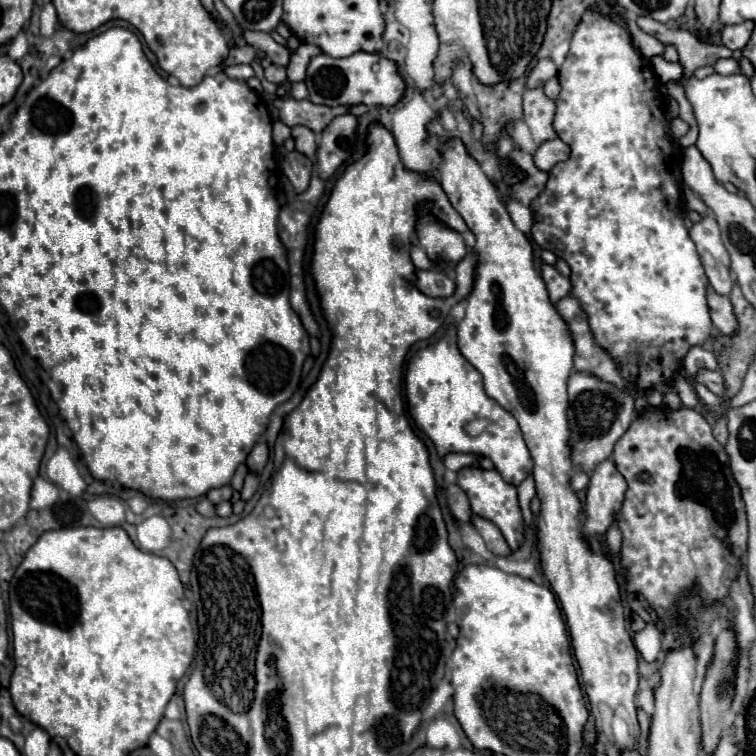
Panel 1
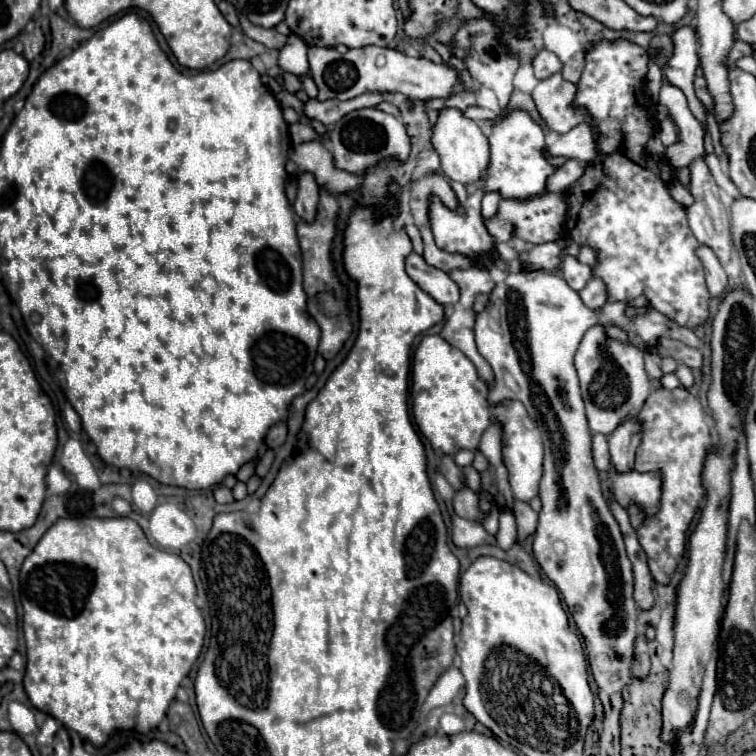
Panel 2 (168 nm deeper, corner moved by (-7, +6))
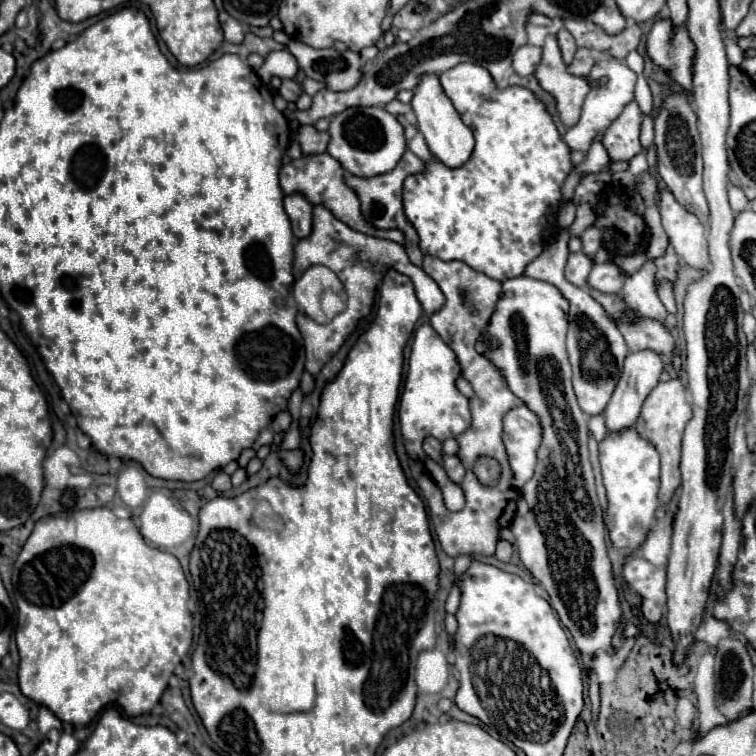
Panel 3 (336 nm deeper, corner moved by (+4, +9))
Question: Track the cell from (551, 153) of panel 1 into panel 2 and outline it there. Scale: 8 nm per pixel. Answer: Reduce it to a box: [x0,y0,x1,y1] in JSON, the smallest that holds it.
[547,124,599,164]

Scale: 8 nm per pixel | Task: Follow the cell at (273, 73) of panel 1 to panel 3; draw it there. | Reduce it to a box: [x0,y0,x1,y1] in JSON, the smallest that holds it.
[278,79,302,101]

